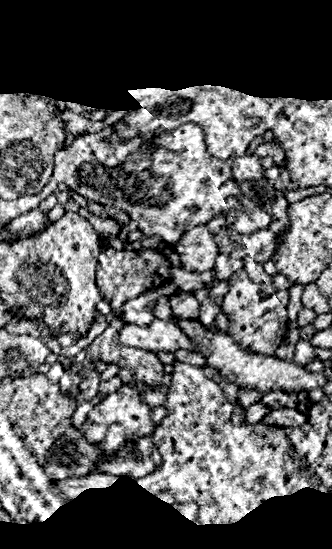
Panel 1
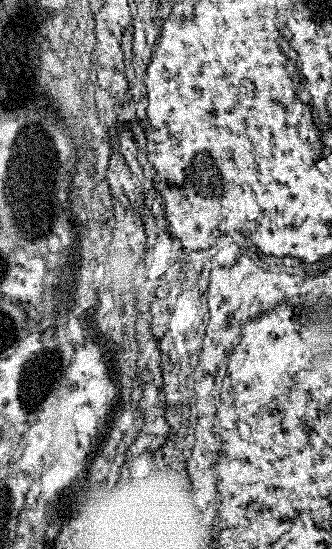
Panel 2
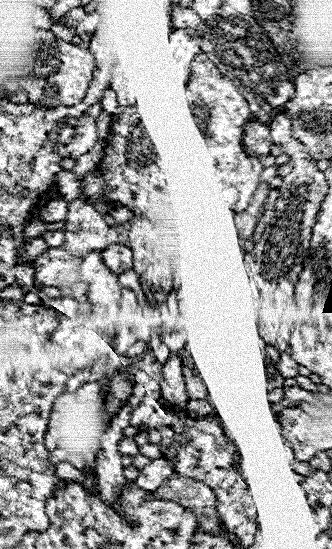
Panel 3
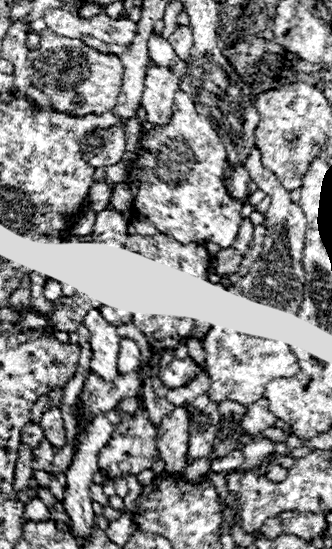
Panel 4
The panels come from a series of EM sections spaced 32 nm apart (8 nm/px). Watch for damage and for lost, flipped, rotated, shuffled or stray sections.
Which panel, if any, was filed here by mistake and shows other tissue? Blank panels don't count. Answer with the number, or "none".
2

